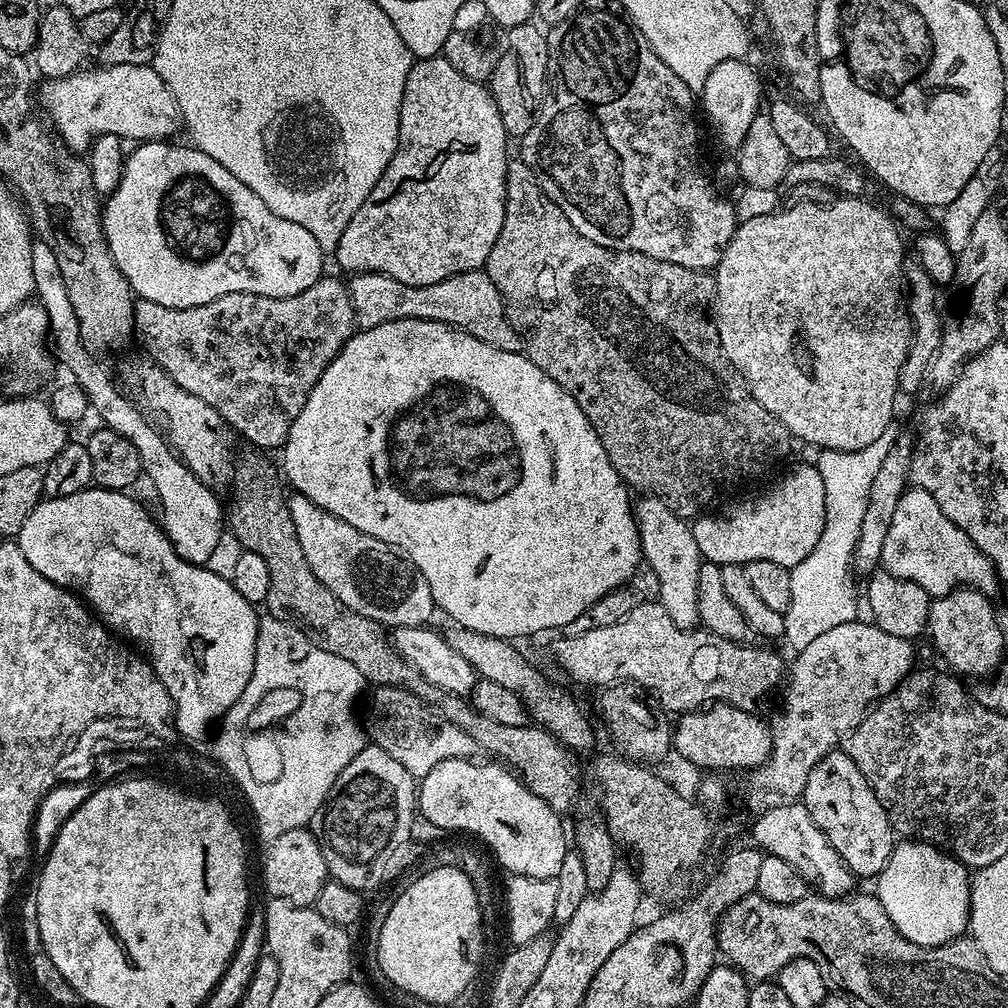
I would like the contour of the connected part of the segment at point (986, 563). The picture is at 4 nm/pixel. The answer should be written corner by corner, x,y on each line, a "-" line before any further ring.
915,486
905,490
894,509
894,519
886,533
886,546
882,546
880,563
883,571
894,574
894,578
922,586
933,598
963,587
992,594
998,585
996,565
992,560
986,558
986,554
974,546
972,539
958,526
954,526
950,518
946,518
946,514
942,514
938,502
934,502
924,488

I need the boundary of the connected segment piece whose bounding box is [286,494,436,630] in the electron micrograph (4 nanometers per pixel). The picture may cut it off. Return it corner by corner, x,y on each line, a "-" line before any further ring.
289,495
286,503
290,510
290,518
294,522
296,537
302,546
302,554
306,554
310,570
314,570
318,582
322,582
322,586
326,586
326,590
330,590
334,598
342,598
342,602
346,602
350,610
358,610
358,614
384,625
388,630
419,628
431,621
428,619
431,618
432,612
434,613
436,603
430,594
426,578
412,563
401,558
391,544
382,542
370,534
362,534
362,530
354,530
350,522
342,522
342,518
322,510
304,495

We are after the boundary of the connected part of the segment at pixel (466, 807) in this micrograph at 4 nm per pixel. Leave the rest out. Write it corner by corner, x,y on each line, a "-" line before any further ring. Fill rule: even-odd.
471,759
447,760
430,774
426,774
418,784
418,812
425,816
436,828
457,828
460,832
473,832
480,840
488,843
488,848
500,859
504,868
509,868
512,876
526,878
553,879
562,870
562,858
570,850
570,840
564,837
564,824
553,805
544,797
531,792
523,779
503,763
472,764

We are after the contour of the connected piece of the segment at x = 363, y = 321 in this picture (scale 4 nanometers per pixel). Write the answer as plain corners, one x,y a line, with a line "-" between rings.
487,271
454,274
430,286
406,286
406,282
398,282
377,272
361,272
353,275
347,281
347,286
356,323
361,329
377,328
382,326
382,322
398,322
406,318
429,320
458,328
498,350
518,353
525,351
523,335
519,328
508,321
498,286
494,286

